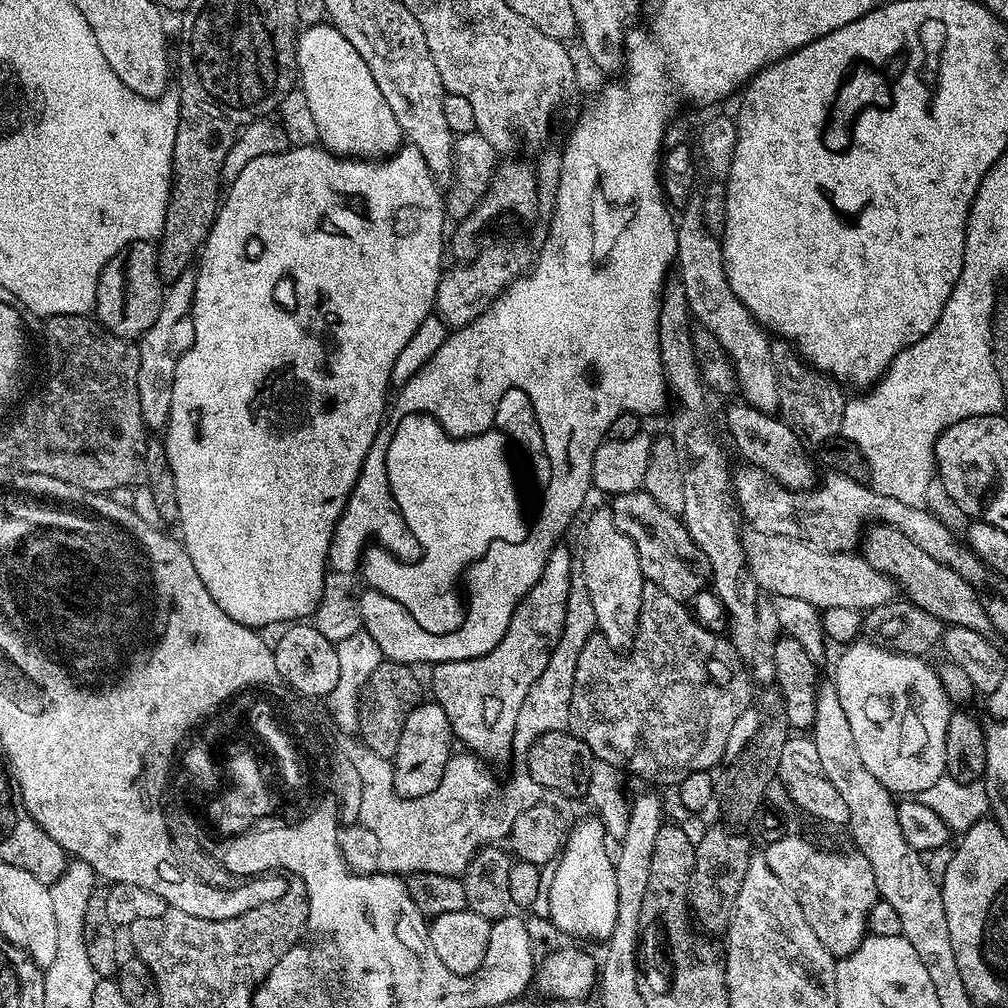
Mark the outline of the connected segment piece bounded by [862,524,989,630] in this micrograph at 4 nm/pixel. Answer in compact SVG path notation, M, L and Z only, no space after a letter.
M874 524L862 536L862 555L874 570L886 574L898 585L899 591L911 604L926 610L926 614L934 614L946 626L957 624L967 628L984 630L989 627L986 608L983 603L976 601L977 592L973 585L963 580L953 568L930 558L926 550L918 550L906 534L902 534L889 524Z

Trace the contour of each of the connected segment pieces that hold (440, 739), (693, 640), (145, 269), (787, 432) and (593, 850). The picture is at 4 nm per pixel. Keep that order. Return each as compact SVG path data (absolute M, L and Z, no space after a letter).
M421 702L406 714L406 726L402 730L402 738L398 738L398 750L392 760L392 773L397 796L406 799L422 798L438 788L447 762L454 755L454 737L450 718L446 718L446 710L435 702Z
M645 583L640 624L627 655L610 647L604 636L593 634L586 638L574 670L567 731L586 742L597 761L620 759L634 775L652 784L679 786L690 774L715 769L729 751L726 738L730 738L738 714L745 712L754 700L752 684L740 669L736 649L723 635L715 636L703 628L684 606L656 585Z
M151 240L127 244L122 251L114 254L114 258L110 258L110 262L106 262L98 278L95 319L99 320L103 328L124 340L135 341L141 337L154 325L154 320L162 310L166 282L158 270L156 250L157 245Z
M742 402L732 404L724 416L724 424L728 427L728 436L734 447L740 451L741 461L753 468L760 468L770 478L774 478L791 492L809 491L817 483L818 472L808 457L809 449L796 437L794 430L786 426L779 415L767 414L749 408Z
M596 816L578 821L565 837L550 884L546 886L547 915L565 937L606 942L613 933L618 888L615 885L612 854L610 848L608 852L606 842L608 835L603 821Z

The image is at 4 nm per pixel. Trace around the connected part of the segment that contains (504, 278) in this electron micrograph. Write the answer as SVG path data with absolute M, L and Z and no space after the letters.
M533 227L534 230L529 236L520 236L517 240L504 240L501 244L490 245L489 248L488 245L481 247L473 260L457 263L452 266L456 268L449 267L441 275L434 308L449 329L464 328L477 320L499 296L504 295L504 291L519 276L528 271L530 261L539 253L540 247L548 237L547 227L538 227Z

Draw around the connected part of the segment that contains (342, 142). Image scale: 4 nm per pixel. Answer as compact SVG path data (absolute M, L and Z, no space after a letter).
M331 22L305 27L296 37L296 70L323 147L345 158L387 158L405 143L370 66Z

